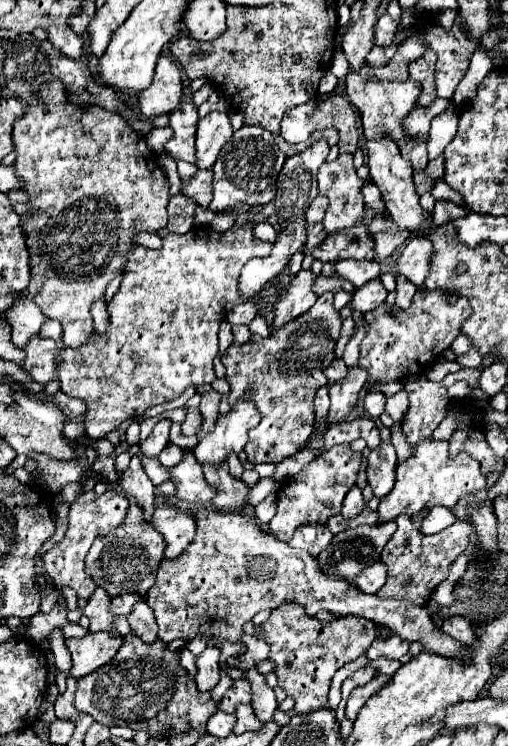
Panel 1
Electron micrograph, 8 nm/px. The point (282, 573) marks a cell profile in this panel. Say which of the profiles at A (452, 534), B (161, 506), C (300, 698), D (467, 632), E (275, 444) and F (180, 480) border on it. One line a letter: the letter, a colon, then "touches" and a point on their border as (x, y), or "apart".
A: touches (402, 598)
B: touches (192, 540)
C: touches (359, 616)
D: touches (449, 635)
E: apart
F: touches (200, 506)

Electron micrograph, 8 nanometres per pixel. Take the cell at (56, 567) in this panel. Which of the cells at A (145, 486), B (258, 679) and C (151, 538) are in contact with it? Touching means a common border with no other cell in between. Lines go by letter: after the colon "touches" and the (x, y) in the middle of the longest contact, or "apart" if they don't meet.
A: touches (123, 494)
B: apart
C: touches (102, 538)

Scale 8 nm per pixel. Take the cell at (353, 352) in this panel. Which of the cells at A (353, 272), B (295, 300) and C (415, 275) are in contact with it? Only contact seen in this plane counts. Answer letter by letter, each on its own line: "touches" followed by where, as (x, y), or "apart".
A: apart
B: apart
C: apart

